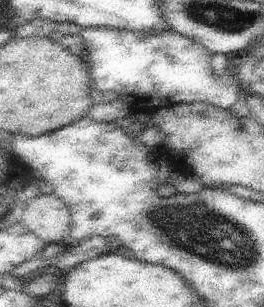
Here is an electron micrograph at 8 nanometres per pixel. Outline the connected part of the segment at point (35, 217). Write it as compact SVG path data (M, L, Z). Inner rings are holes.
M39 193L25 208L16 212L16 216L48 244L69 242L73 224L72 212L65 201L55 194Z

